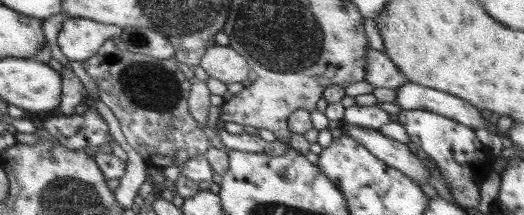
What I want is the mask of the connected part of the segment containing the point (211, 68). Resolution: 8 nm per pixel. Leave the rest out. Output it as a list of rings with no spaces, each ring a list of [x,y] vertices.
[[[218,44],[212,45],[203,55],[200,67],[210,78],[224,83],[242,82],[250,75],[250,62],[237,50]]]

